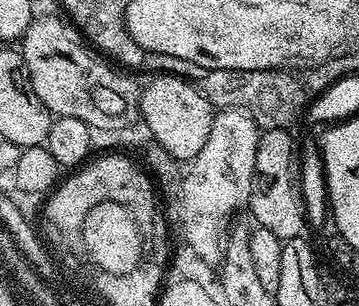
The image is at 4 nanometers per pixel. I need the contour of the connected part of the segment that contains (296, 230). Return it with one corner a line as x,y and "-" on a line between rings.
266,130
260,135
258,152
256,153
256,181
252,183
252,197
250,211
256,217
256,226
274,232
281,240
301,237
306,230
306,215
304,213
304,193
300,183
300,154
298,142
292,139
293,135
287,130

